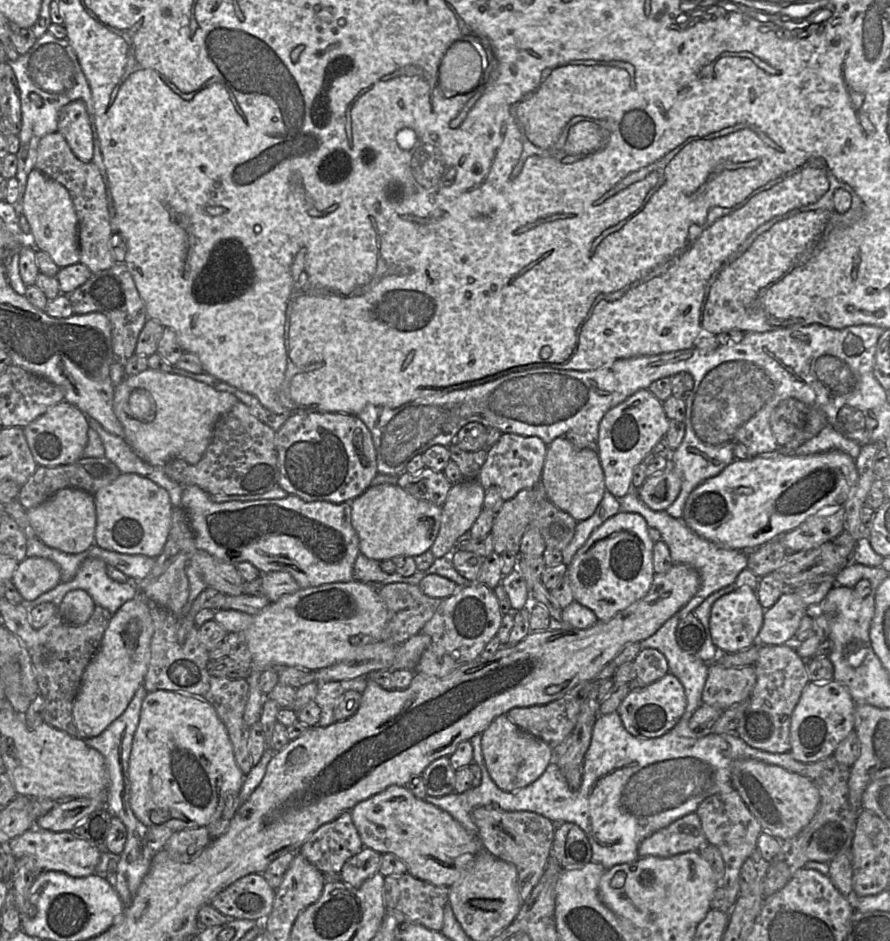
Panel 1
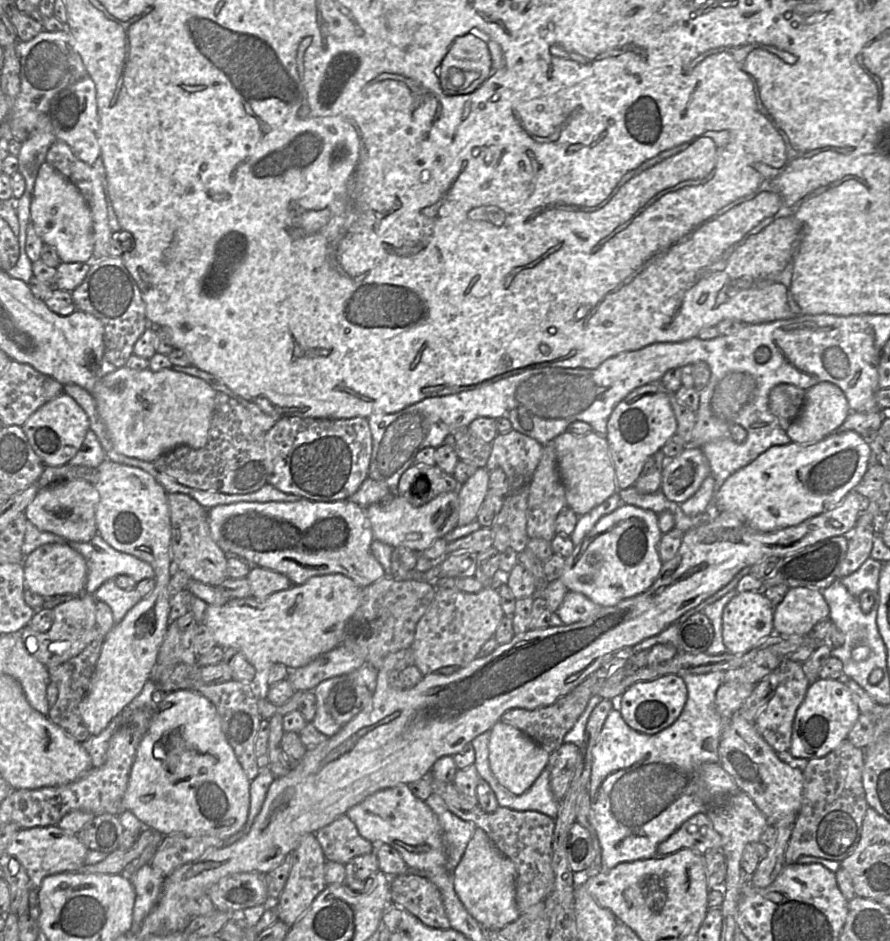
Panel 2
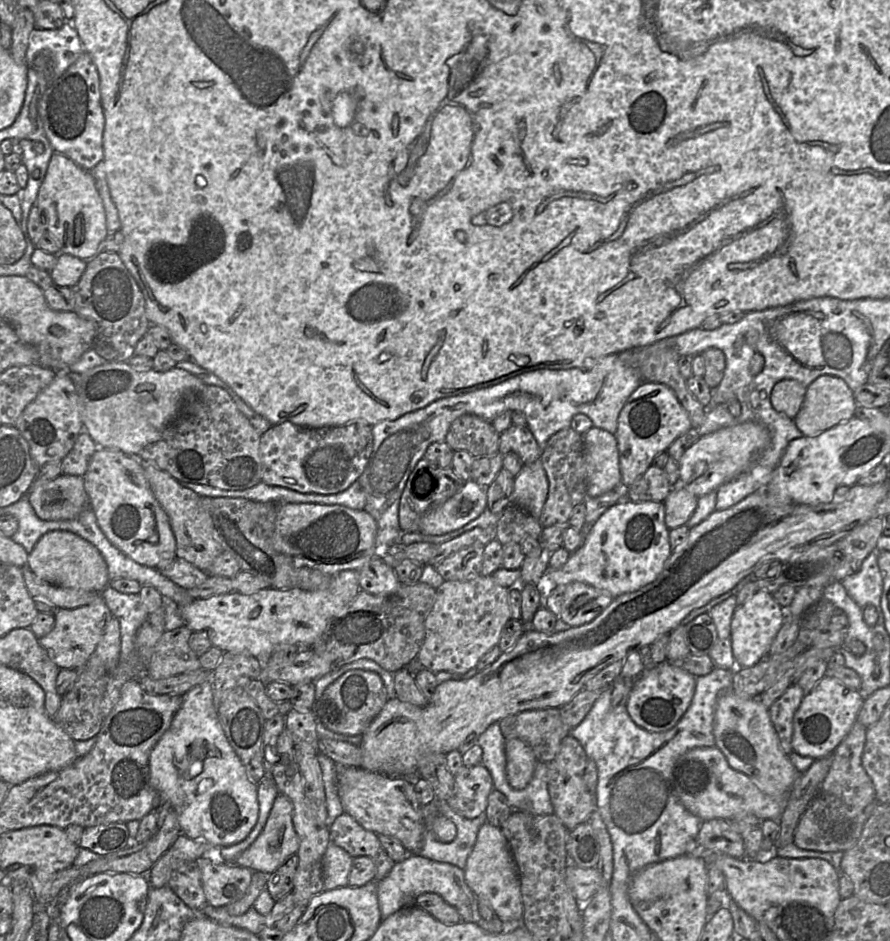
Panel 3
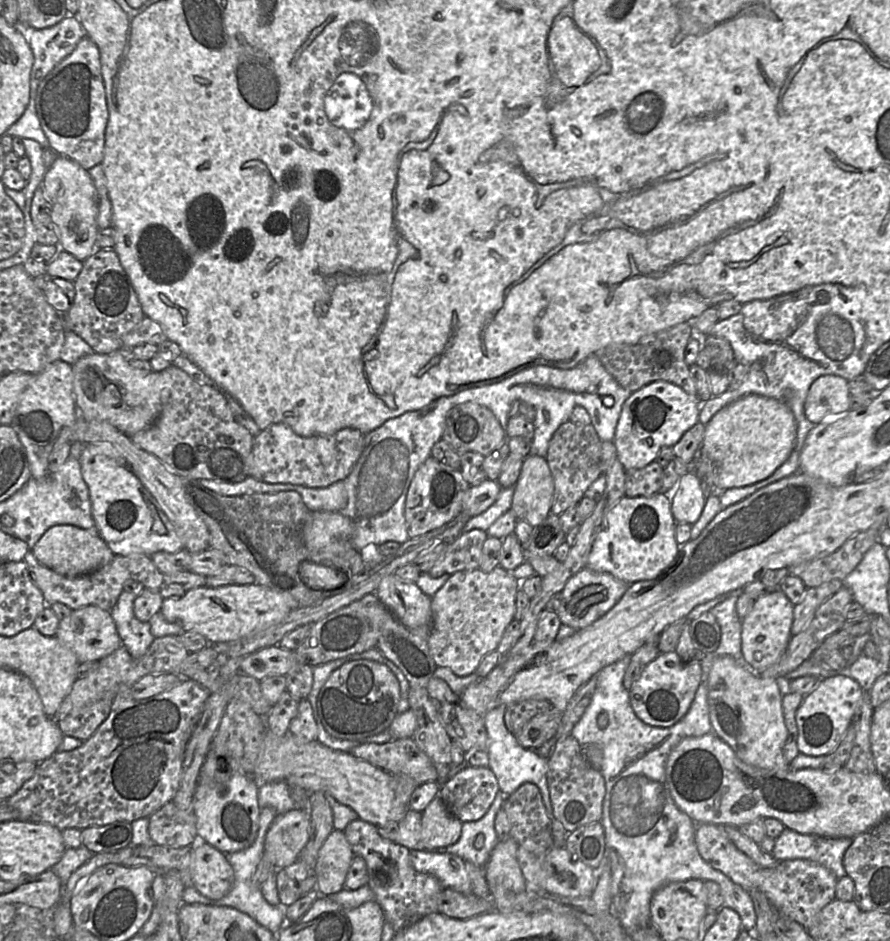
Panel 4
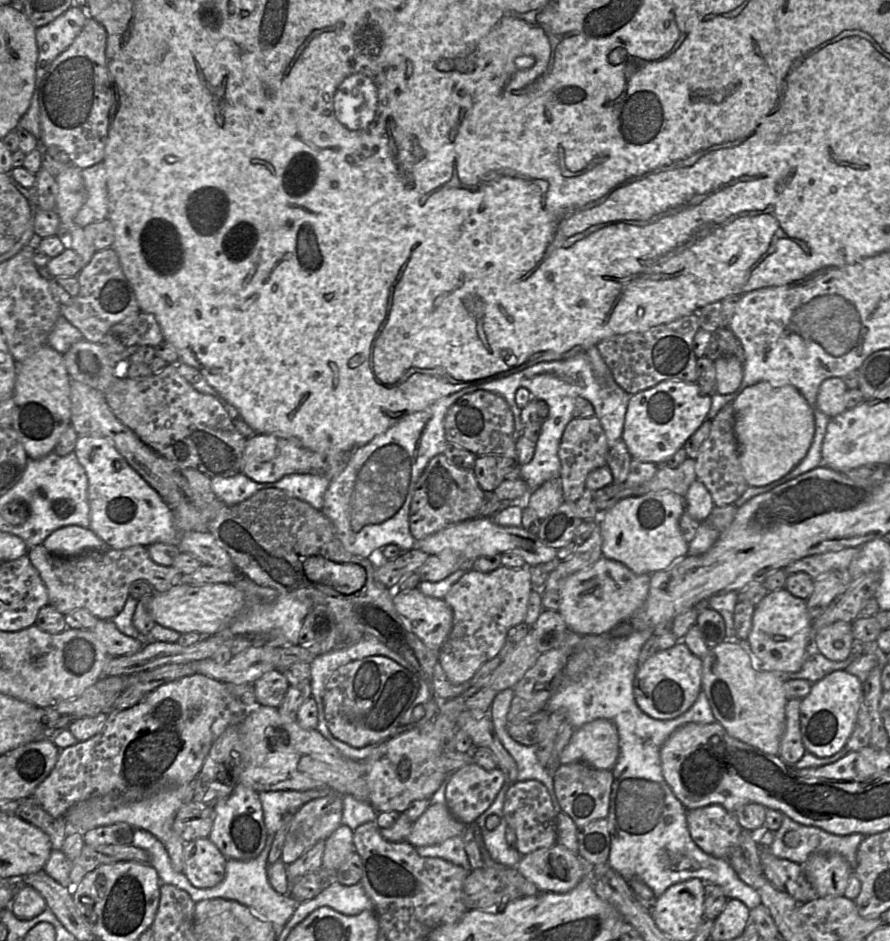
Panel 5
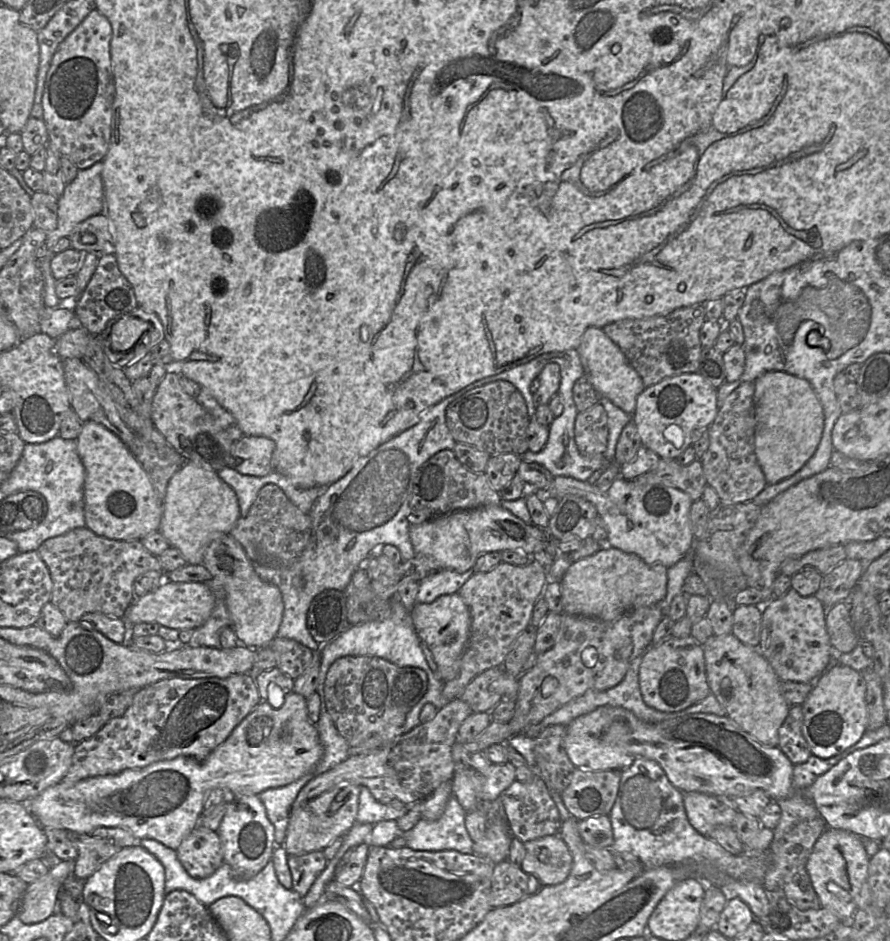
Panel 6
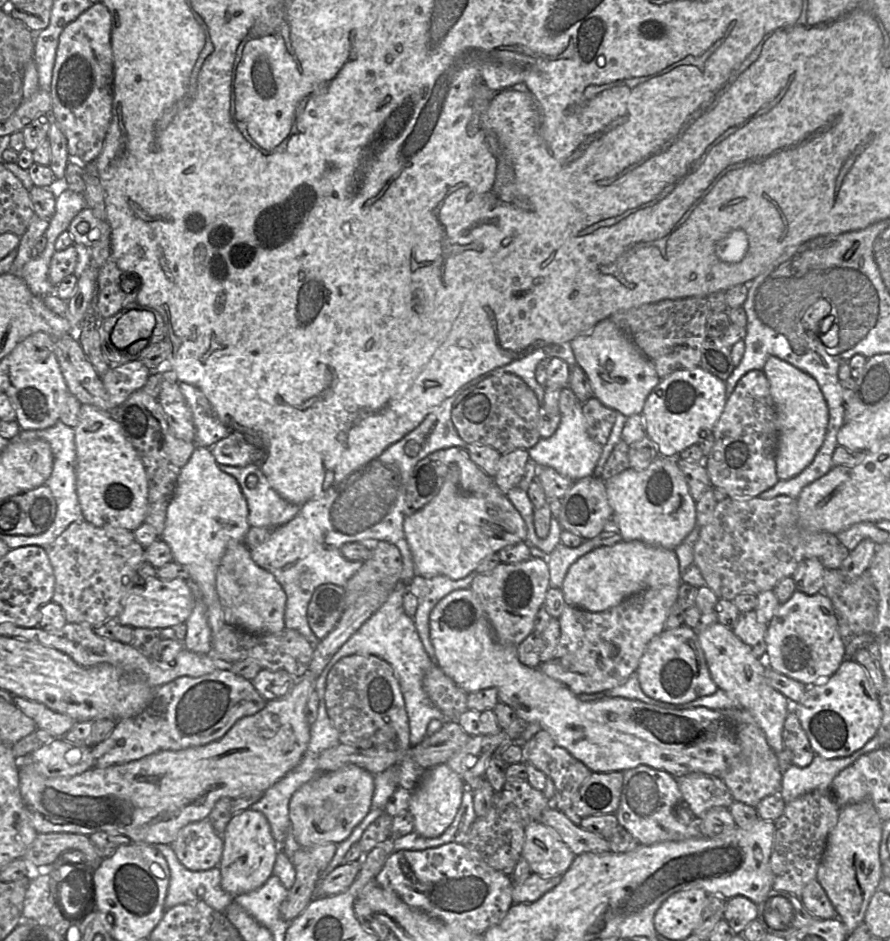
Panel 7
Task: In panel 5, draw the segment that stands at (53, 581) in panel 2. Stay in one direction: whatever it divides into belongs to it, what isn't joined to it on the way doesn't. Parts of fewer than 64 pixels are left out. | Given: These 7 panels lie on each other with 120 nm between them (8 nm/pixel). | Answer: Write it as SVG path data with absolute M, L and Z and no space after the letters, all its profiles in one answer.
M77 525L53 531L42 544L49 552L62 557L73 557L87 551L104 551L110 548L89 527Z

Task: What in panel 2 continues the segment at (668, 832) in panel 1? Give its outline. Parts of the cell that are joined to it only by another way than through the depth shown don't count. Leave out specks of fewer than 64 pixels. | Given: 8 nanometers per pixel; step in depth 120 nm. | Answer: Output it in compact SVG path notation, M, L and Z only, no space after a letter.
M699 812L686 820L672 835L657 846L657 855L666 856L683 848L702 855L707 851L721 850L721 836L705 812Z

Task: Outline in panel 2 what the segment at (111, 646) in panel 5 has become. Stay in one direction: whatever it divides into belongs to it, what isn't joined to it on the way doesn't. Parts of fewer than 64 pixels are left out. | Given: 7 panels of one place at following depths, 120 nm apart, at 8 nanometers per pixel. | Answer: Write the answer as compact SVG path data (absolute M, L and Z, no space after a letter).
M83 593L73 596L53 608L53 623L46 632L38 632L28 624L20 632L26 641L29 637L36 638L38 648L31 653L47 668L64 663L78 655L93 639L93 627L96 624L96 602L93 594Z

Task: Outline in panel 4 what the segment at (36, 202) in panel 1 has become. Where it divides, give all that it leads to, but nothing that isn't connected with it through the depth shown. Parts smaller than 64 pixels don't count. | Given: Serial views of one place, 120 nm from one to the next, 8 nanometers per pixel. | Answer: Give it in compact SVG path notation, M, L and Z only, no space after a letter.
M59 155L47 169L42 186L50 204L50 219L54 223L60 250L64 250L80 261L84 261L96 249L99 196L89 172L77 162Z

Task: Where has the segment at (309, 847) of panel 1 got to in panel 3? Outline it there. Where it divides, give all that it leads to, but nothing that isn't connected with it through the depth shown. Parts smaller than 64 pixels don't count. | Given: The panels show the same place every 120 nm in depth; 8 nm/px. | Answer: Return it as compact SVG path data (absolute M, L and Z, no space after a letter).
M339 815L329 826L330 841L343 848L353 858L370 857L376 866L375 881L382 880L395 862L382 847L376 833L364 829L351 815Z

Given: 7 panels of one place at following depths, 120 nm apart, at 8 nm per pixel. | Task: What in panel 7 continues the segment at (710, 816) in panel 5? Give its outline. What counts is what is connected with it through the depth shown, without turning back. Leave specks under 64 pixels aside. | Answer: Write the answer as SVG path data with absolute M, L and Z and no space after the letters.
M692 772L676 780L683 798L698 819L710 808L728 809L734 802L730 790L719 777Z

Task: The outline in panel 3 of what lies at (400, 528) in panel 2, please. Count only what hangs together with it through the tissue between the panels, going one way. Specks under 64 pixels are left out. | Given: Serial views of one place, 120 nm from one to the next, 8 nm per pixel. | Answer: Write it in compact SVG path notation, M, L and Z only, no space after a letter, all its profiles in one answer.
M466 481L454 496L422 516L419 533L443 535L457 530L480 516L486 507L486 487Z

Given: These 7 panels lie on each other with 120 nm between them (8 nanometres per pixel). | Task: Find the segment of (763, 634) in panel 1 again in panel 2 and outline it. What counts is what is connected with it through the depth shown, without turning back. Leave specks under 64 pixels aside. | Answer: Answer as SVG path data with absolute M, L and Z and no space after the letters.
M796 587L788 590L783 601L774 607L774 633L808 635L819 621L829 617L829 607L817 589Z

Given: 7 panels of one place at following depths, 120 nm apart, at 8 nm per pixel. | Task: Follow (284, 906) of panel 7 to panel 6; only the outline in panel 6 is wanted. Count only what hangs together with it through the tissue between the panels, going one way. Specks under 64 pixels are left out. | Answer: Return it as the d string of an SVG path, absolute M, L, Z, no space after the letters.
M322 850L300 855L289 855L288 866L292 876L292 890L305 897L317 876L324 870L328 860Z

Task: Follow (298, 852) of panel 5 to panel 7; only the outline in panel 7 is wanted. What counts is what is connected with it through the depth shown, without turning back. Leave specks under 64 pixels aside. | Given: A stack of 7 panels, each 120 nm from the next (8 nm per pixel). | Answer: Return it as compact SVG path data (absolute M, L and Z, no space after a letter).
M354 764L316 775L290 800L290 832L303 848L341 843L371 810L374 787L374 775Z

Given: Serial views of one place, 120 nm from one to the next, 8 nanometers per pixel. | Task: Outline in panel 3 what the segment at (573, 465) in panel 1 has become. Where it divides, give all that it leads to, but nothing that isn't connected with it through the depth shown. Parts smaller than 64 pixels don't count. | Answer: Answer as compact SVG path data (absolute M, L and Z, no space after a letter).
M595 426L582 436L587 496L598 497L621 485L617 441L614 434Z

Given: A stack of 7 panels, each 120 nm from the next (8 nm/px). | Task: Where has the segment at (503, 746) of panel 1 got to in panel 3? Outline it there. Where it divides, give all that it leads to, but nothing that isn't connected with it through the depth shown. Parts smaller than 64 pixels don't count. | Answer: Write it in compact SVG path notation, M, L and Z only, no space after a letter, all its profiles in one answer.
M519 738L505 741L506 777L516 790L524 789L530 782L537 763L532 748Z

